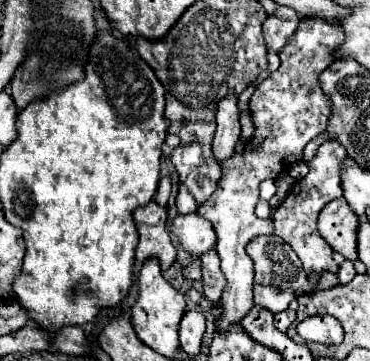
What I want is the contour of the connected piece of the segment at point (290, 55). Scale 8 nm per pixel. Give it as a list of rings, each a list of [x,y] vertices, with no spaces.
[[[303,16],[295,34],[289,38],[287,46],[279,52],[281,66],[267,80],[263,80],[249,100],[251,120],[255,126],[253,138],[245,144],[241,154],[233,154],[221,164],[223,178],[211,198],[197,210],[207,218],[217,234],[217,254],[221,258],[221,270],[227,278],[223,290],[221,306],[223,316],[219,320],[219,330],[227,330],[237,324],[253,308],[253,264],[245,252],[251,238],[273,232],[271,220],[261,220],[255,216],[255,204],[259,202],[259,184],[267,178],[277,178],[293,162],[303,160],[303,148],[321,132],[325,132],[331,116],[331,100],[323,94],[319,84],[319,74],[337,60],[337,50],[345,40],[345,32],[337,24],[329,24],[321,18]]]

